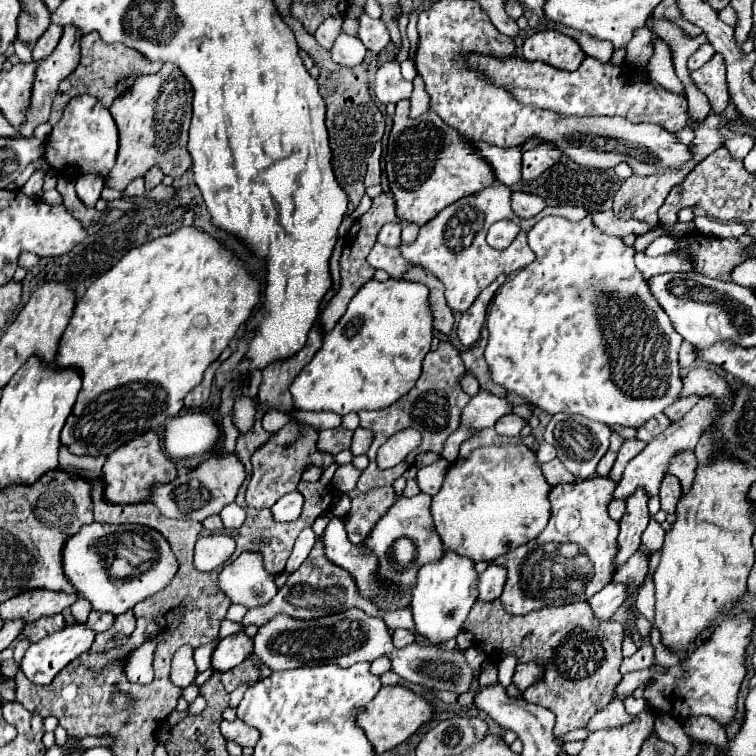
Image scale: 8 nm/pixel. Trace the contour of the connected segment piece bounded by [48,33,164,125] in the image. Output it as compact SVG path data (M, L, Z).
M88 33L82 37L80 41L80 63L78 67L60 83L58 93L54 97L54 105L52 105L52 113L50 113L50 125L54 125L60 117L64 107L68 105L70 99L78 97L78 95L92 95L96 97L104 107L110 107L112 101L126 93L130 89L130 85L134 85L134 81L142 75L148 73L158 73L158 69L162 67L162 61L148 61L146 57L142 57L142 53L138 53L136 49L130 49L126 45L106 45L98 33Z

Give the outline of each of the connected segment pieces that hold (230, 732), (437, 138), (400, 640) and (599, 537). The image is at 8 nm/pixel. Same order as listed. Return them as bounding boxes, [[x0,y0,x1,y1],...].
[[220,719,258,747],[386,101,494,227],[392,629,414,647],[494,477,618,615]]

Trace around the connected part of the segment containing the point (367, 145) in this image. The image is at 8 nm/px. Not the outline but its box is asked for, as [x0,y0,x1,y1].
[282,17,384,207]

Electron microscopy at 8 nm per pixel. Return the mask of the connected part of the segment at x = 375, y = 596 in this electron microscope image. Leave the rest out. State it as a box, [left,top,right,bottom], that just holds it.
[324,517,410,611]

